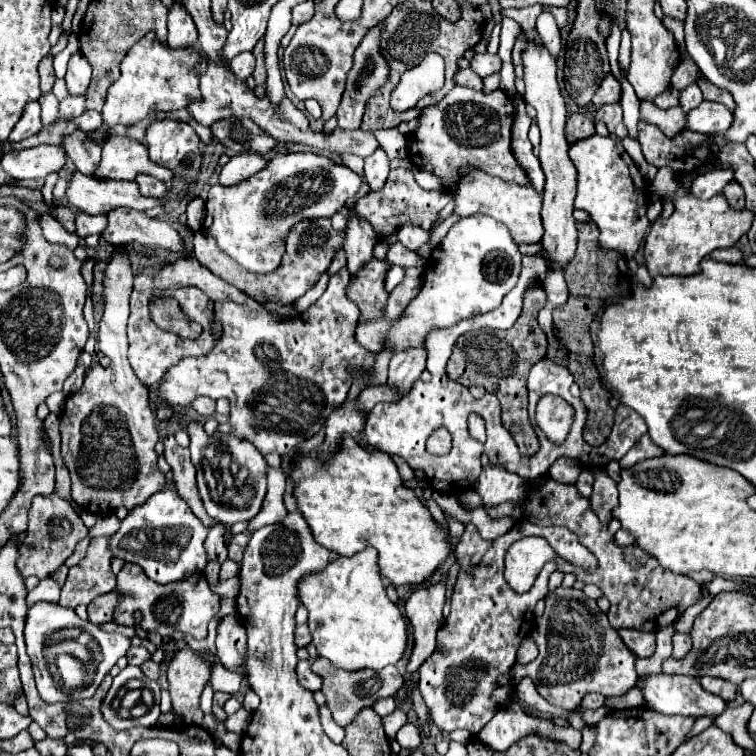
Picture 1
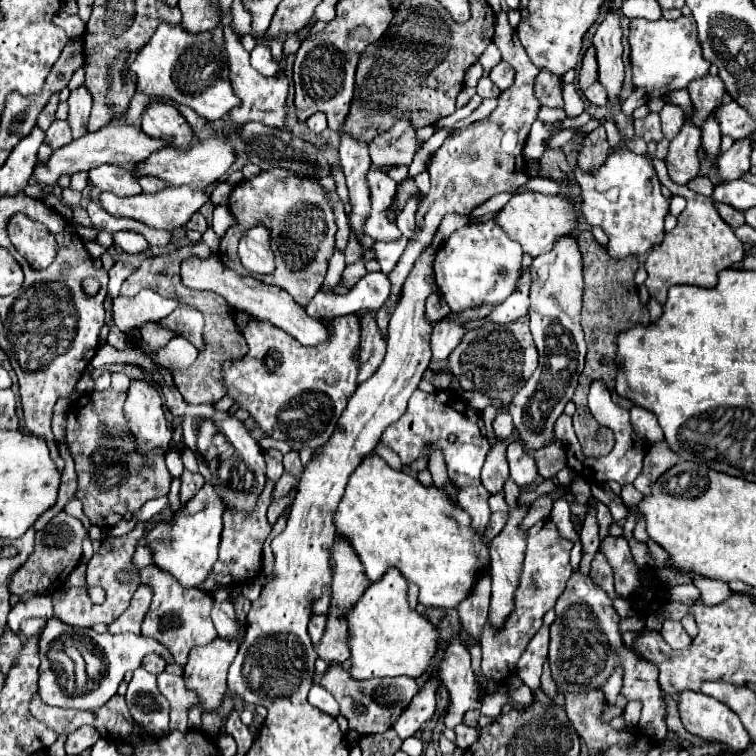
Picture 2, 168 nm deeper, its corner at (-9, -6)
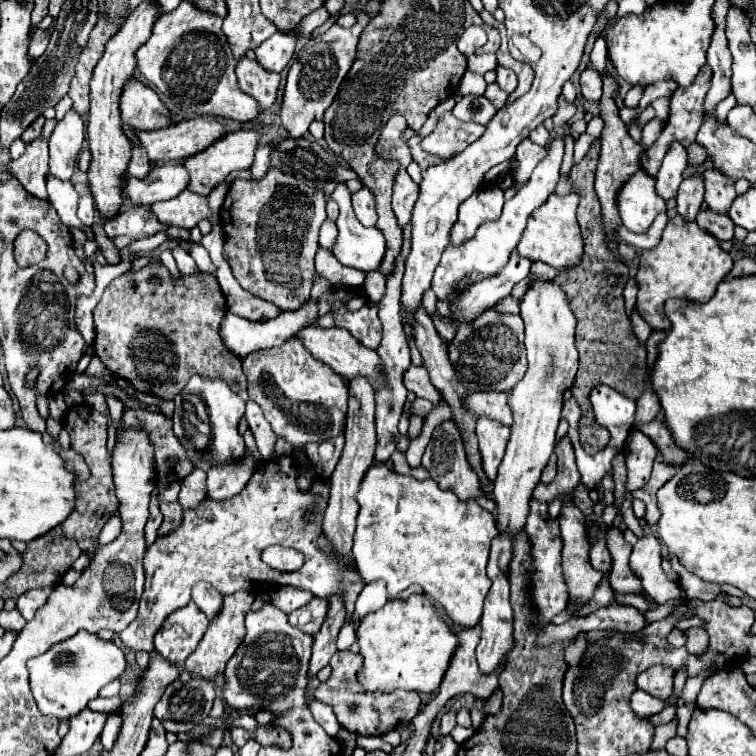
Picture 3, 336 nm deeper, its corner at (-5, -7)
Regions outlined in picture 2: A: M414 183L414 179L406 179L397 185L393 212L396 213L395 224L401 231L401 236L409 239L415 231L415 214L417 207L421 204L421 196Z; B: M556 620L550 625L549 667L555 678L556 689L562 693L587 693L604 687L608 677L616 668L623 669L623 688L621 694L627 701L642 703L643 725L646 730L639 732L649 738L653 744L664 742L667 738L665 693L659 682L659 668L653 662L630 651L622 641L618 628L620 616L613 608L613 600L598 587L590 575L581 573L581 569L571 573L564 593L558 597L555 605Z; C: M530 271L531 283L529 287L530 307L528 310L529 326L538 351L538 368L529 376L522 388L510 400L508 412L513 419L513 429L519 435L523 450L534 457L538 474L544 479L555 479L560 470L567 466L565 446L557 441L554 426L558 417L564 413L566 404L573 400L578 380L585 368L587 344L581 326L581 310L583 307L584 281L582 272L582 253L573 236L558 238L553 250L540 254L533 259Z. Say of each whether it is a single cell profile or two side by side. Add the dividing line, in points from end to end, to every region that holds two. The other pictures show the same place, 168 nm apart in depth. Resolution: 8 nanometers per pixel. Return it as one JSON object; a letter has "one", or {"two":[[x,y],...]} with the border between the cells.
{"A":{"two":[[418,195],[411,196],[396,214]]},"B":"one","C":{"two":[[557,441],[542,448],[528,452]]}}

